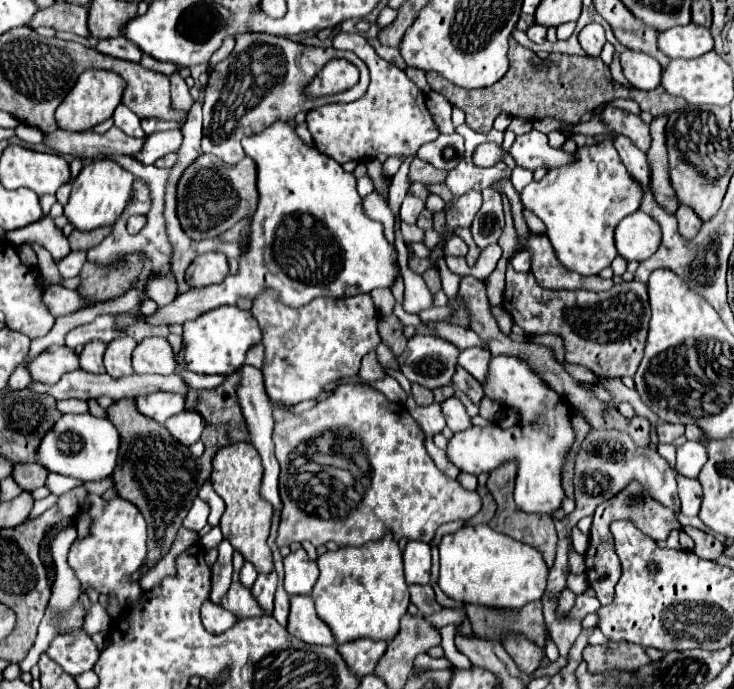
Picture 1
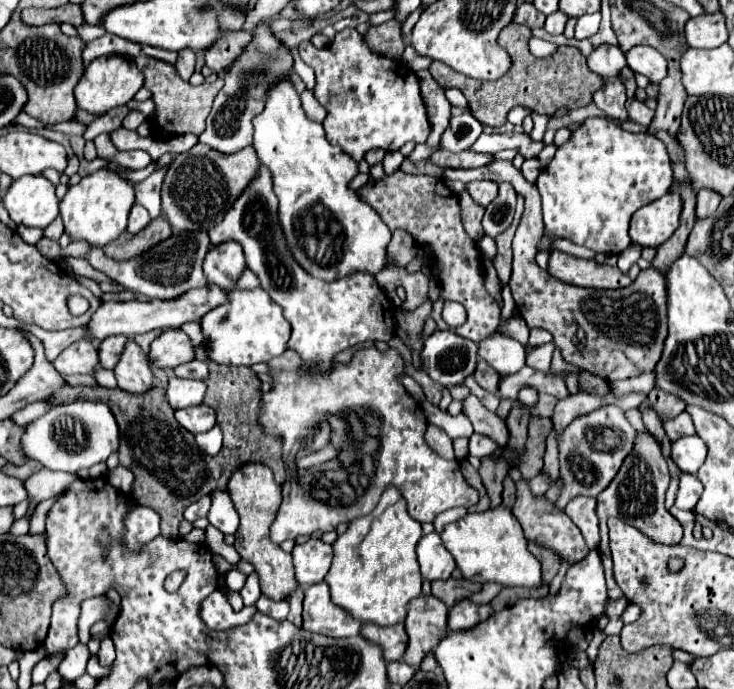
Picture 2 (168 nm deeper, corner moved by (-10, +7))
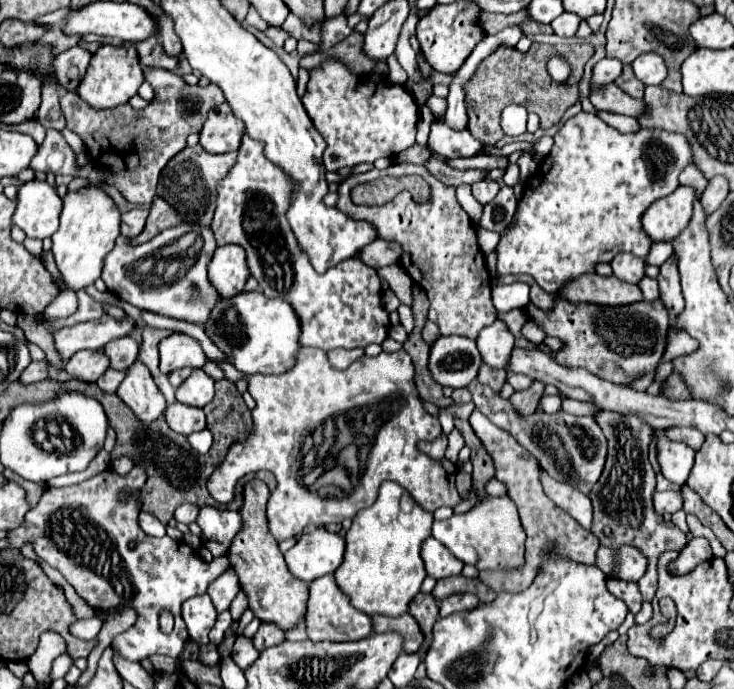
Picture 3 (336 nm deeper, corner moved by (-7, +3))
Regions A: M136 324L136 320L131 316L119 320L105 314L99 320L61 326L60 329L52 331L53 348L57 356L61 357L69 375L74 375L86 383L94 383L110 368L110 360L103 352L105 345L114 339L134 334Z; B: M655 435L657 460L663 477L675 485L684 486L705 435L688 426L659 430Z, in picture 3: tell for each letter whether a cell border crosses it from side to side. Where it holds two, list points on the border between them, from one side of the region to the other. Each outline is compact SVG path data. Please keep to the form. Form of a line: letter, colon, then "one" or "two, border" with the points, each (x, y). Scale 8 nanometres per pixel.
A: two, border (102, 350), (99, 348), (82, 349), (77, 351), (65, 364)
B: two, border (665, 430), (664, 433), (670, 439), (681, 441), (696, 451)

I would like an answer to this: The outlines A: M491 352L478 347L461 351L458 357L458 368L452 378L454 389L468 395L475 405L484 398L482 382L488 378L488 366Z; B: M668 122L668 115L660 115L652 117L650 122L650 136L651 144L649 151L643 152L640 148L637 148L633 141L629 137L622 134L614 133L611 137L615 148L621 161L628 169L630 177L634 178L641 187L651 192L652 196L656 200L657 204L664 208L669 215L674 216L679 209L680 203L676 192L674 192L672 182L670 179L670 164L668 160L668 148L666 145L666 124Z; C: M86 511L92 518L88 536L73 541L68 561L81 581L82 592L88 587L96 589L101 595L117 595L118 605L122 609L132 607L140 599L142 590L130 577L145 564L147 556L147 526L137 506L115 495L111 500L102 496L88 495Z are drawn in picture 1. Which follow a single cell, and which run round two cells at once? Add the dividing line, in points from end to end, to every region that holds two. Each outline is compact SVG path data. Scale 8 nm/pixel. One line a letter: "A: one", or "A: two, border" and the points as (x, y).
A: two, border (458, 366), (464, 367), (481, 383)
B: two, border (646, 153), (649, 171), (648, 189)
C: one

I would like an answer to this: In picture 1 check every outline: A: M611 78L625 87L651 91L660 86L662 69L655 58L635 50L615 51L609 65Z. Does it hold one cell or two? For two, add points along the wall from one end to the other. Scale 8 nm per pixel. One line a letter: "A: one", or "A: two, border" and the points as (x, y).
A: two, border (620, 53), (618, 61), (622, 67), (621, 71), (631, 86)

